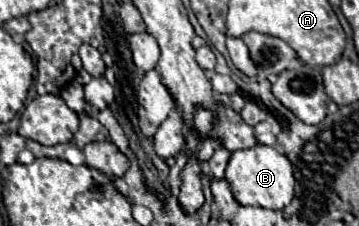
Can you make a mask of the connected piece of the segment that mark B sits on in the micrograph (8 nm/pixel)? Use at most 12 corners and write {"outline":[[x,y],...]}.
{"outline":[[264,144],[232,152],[226,182],[242,206],[282,210],[290,160]]}

